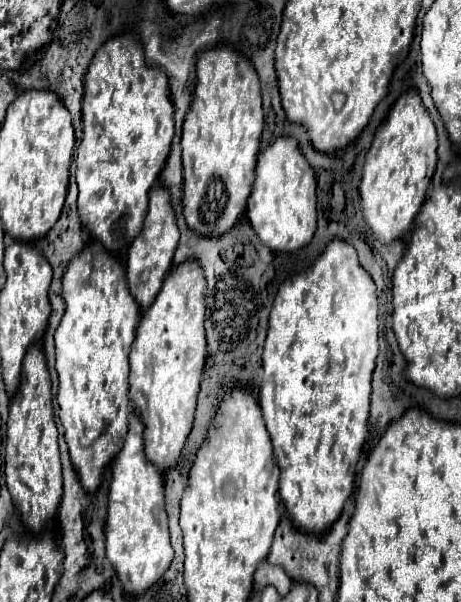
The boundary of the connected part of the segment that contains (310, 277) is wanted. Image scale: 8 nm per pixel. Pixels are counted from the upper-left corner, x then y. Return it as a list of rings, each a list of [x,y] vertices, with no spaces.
[[[343,240],[329,242],[311,268],[293,274],[279,286],[263,350],[263,386],[259,392],[259,406],[281,470],[279,496],[291,514],[295,528],[301,532],[325,534],[335,524],[345,500],[353,492],[355,468],[369,435],[371,374],[379,352],[377,334],[379,308],[375,282],[357,262],[355,248]]]

